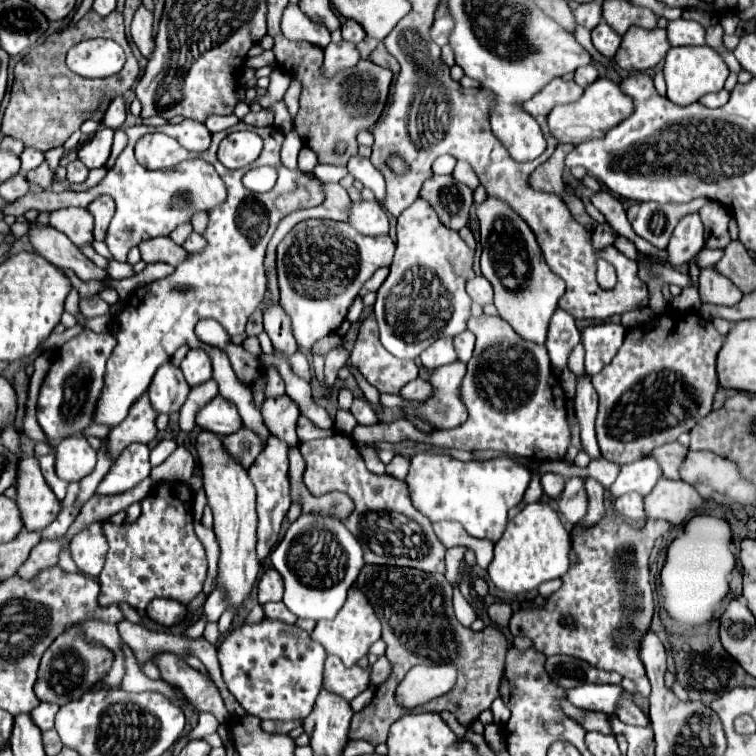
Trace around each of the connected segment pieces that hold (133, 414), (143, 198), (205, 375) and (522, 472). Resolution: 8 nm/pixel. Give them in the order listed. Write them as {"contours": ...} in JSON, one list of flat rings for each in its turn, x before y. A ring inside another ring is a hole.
{"contours":[[[143,394,129,410,127,418,111,428,109,432,109,452,113,460,121,454,123,448,127,448,131,442,143,442,149,444,157,436,157,426,155,426,157,410,153,410,151,400,147,394]],[[184,119,179,124,167,123,159,126,159,128,153,128,153,126,133,126,133,128,127,128,125,130,127,136,129,136,127,148,119,154,115,166,111,170,107,170,105,178,97,186,93,186,93,188,89,188,85,192,75,192,75,190,61,192,61,194,55,194,51,190,45,190,41,194,29,192,23,198,11,202,3,210,3,214,21,216,21,214,25,214,31,208,35,208,39,212,43,212,43,210,51,210,53,212,53,210,67,208,67,206,85,206,85,204,93,202,97,196,107,194,107,196,111,196,115,200,117,210,115,210,115,216,111,220,111,226,109,226,105,242,109,246,113,258,125,262,129,248,137,246,137,242,153,238,153,236,169,236,179,224,191,222,193,214,197,214,197,212,207,212,209,214,215,206,225,202,225,198,227,198,225,184,223,184,223,180,219,178,219,174,215,172,215,168,209,162,205,162,201,158,193,158,193,160,181,162,179,166,169,168,169,170,149,170,149,168,141,166,135,160,135,156,133,156,135,142,143,134,149,134,149,132,167,134,175,138,189,152,203,152,203,150,209,148,209,142,211,142,211,132,204,125,193,119]],[[191,348,181,362,181,370,189,386,203,384,211,378,211,358,205,350]],[[415,454,407,472,407,486,413,506,431,522,457,520,473,538,497,542,507,526,509,508,523,500,531,472,509,460,495,458,487,462,461,462,441,454]]]}

